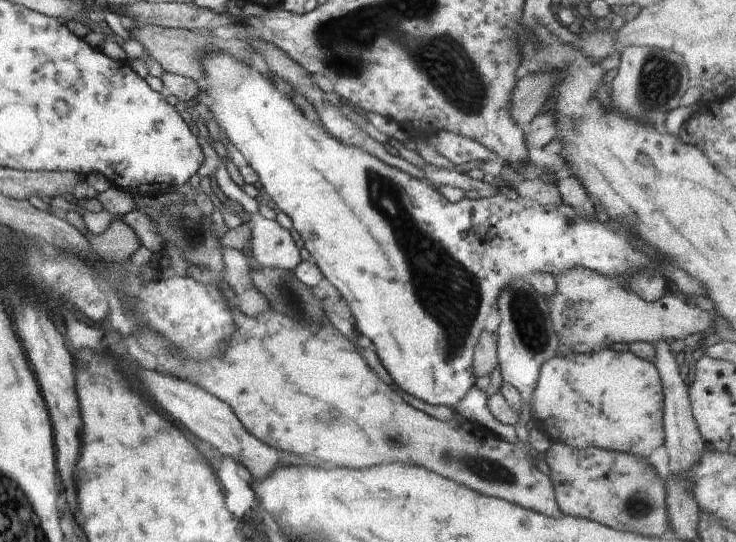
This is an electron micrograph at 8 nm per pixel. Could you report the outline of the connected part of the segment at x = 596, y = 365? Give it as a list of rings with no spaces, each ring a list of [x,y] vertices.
[[[604,349],[600,352],[592,353],[568,353],[564,356],[549,358],[542,367],[535,382],[535,387],[531,396],[531,418],[534,424],[539,427],[549,437],[556,436],[556,441],[566,443],[568,446],[577,449],[588,447],[600,447],[611,451],[618,450],[621,453],[632,453],[635,456],[650,456],[658,446],[664,445],[665,432],[663,429],[663,386],[658,369],[654,363],[641,359],[633,355],[630,351],[616,352],[611,349]]]

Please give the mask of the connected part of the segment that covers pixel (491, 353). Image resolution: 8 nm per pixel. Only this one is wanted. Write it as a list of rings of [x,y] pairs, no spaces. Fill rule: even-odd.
[[[498,311],[491,312],[484,323],[483,331],[476,341],[473,352],[473,371],[476,377],[491,374],[498,365],[497,360],[497,336],[496,329],[499,327]]]

